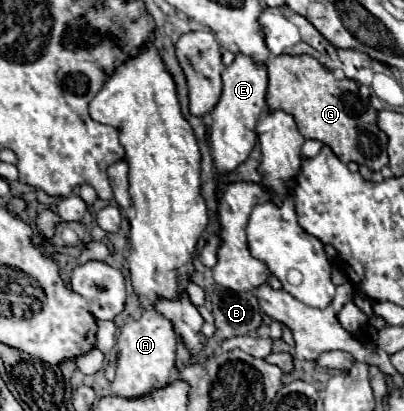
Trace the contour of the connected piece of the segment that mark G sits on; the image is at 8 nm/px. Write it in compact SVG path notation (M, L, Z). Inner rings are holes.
M281 54L267 62L269 88L267 104L271 110L289 112L303 138L319 140L337 154L341 162L365 164L369 170L379 172L387 166L387 134L377 126L377 110L359 96L359 84L343 78L337 80L319 60L309 54L289 56Z

